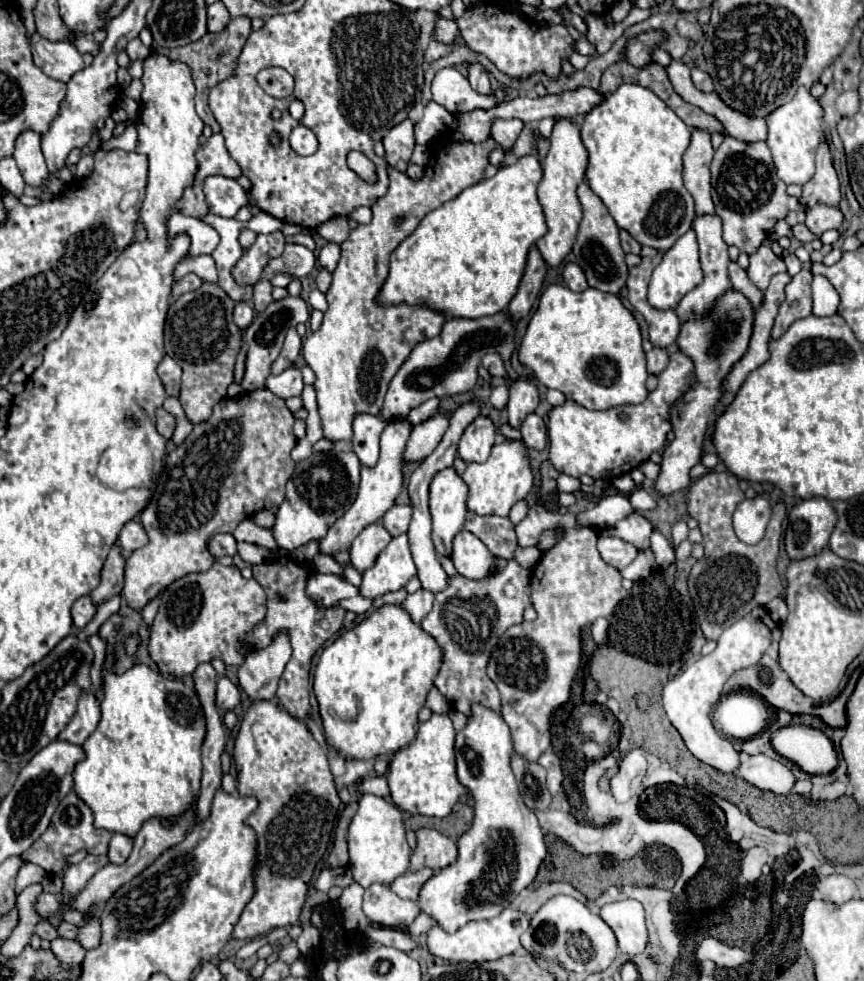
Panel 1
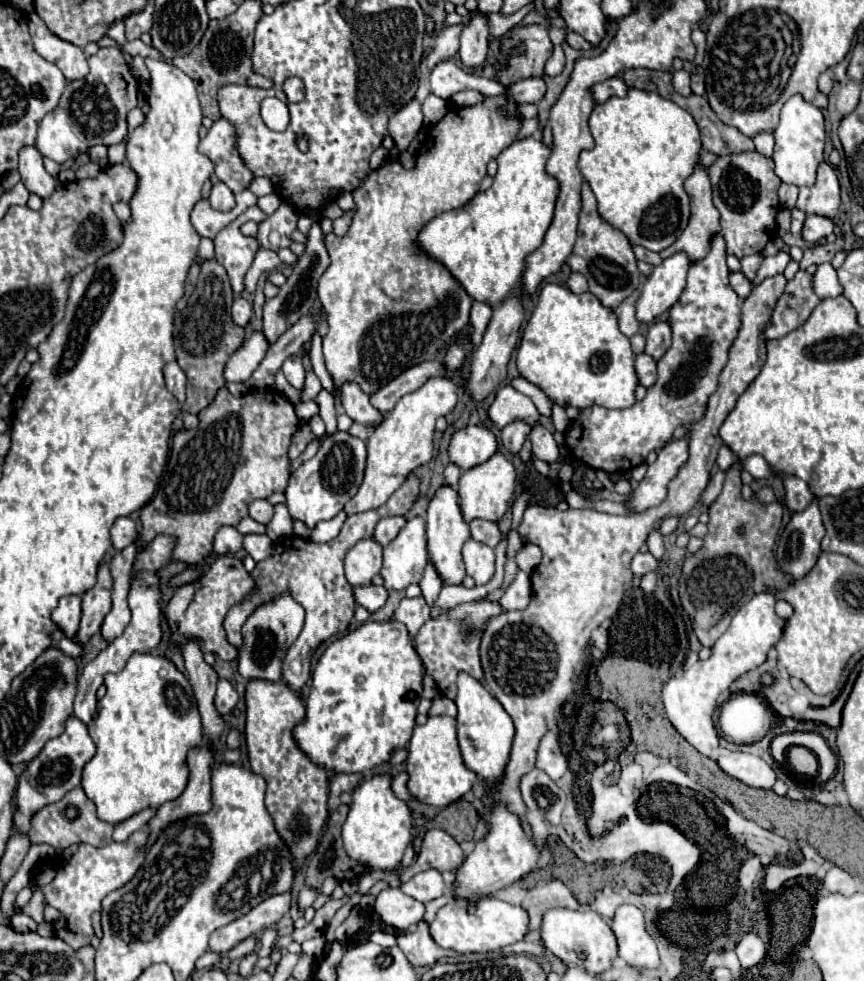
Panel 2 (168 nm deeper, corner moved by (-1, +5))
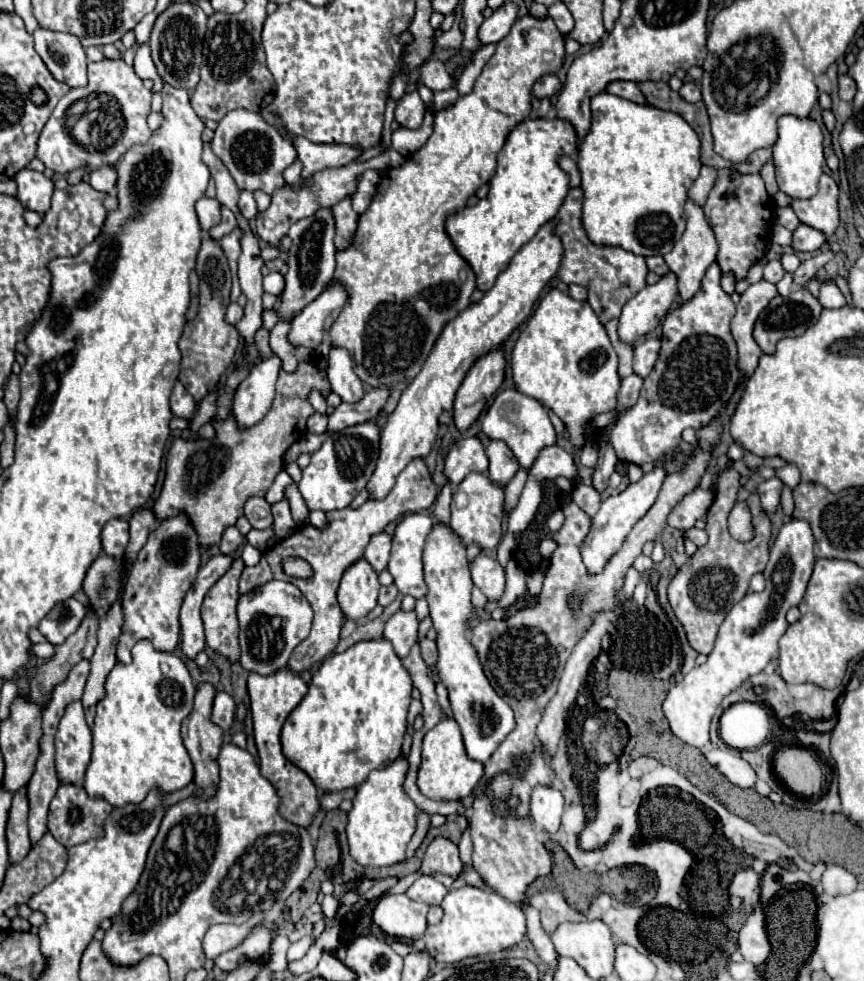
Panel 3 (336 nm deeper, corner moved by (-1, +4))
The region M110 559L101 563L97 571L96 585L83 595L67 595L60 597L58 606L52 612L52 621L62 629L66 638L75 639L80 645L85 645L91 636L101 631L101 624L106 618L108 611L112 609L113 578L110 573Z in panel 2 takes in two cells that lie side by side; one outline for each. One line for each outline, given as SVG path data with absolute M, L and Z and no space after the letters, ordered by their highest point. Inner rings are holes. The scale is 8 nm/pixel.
M110 559L101 563L97 571L96 585L81 595L82 615L80 628L74 639L80 645L85 645L91 636L101 631L101 624L108 611L112 609L113 578L110 573Z
M67 595L60 597L58 606L52 612L52 621L62 629L66 638L73 639L80 628L81 605L81 595Z

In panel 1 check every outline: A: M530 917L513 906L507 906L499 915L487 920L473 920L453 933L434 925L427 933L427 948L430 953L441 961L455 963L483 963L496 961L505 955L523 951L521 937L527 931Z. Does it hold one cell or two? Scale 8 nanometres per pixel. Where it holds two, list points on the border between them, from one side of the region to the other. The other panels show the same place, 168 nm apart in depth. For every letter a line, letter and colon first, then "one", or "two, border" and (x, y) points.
A: one

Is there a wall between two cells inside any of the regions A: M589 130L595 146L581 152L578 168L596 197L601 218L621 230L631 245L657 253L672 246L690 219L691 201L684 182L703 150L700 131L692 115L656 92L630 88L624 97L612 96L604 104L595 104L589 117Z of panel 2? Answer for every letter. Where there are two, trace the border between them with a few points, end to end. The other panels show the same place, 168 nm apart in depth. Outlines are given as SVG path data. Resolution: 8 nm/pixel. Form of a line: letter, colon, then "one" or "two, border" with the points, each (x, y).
A: one

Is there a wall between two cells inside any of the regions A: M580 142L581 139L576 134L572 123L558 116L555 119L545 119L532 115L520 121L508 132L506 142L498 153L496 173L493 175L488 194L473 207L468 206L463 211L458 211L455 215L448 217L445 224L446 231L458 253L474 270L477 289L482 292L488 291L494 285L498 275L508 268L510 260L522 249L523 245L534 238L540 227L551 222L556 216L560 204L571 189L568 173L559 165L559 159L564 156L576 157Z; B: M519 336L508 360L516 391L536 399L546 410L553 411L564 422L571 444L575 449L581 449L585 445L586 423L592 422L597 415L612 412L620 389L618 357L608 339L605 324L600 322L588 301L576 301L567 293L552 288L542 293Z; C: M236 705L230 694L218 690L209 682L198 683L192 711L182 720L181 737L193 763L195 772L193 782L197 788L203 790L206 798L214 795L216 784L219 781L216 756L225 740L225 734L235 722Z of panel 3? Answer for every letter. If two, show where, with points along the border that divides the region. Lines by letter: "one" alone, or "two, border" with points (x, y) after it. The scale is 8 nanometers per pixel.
A: one
B: one
C: two, border (218, 690), (212, 702), (209, 719), (224, 734)

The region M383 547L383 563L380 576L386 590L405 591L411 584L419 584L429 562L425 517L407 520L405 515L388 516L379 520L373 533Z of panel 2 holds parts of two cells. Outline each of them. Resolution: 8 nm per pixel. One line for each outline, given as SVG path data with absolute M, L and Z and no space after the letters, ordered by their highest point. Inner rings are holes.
M405 515L388 516L376 524L373 536L383 546L388 545L407 524Z
M425 517L407 520L400 533L383 546L380 576L386 590L405 591L411 584L419 584L429 562Z

